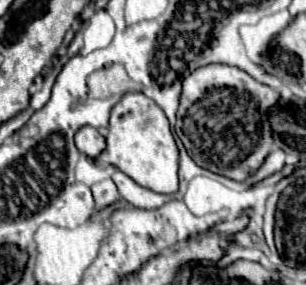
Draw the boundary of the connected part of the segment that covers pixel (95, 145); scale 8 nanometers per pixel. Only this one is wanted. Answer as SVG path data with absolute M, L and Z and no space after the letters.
M84 126L76 134L76 148L90 158L98 158L106 148L106 138L96 128Z

